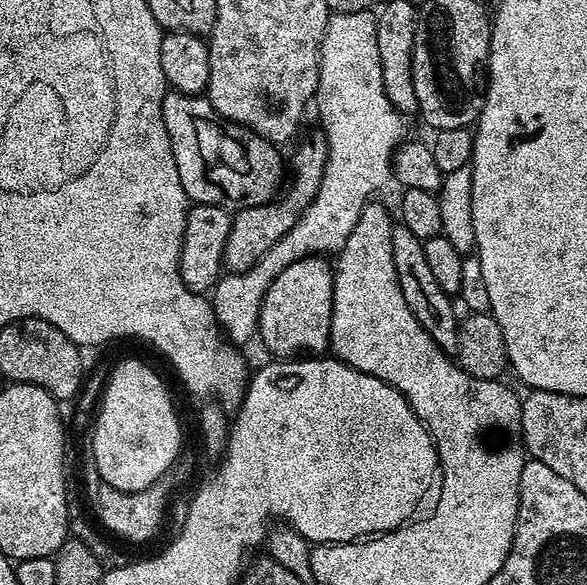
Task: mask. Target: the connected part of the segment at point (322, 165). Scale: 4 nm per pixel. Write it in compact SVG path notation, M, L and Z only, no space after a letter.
M320 130L308 132L304 137L302 136L295 141L297 144L292 152L292 160L290 156L290 179L283 191L269 204L241 208L232 216L230 234L226 238L222 257L223 267L229 273L250 270L250 266L254 266L254 262L258 262L258 258L262 258L262 254L266 254L266 250L270 250L270 246L274 246L274 242L282 238L282 234L286 234L295 226L301 214L316 199L322 174L326 170L328 143L323 131Z

